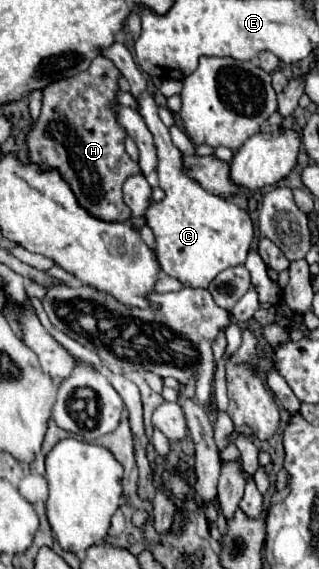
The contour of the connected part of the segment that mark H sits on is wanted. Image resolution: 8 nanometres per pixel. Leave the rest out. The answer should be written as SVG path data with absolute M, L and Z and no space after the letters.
M95 57L87 71L55 81L43 89L43 109L27 133L29 161L45 171L59 171L77 197L77 203L101 221L129 221L121 187L127 177L139 175L139 165L125 151L125 129L117 125L111 111L115 101L119 69L105 57Z

